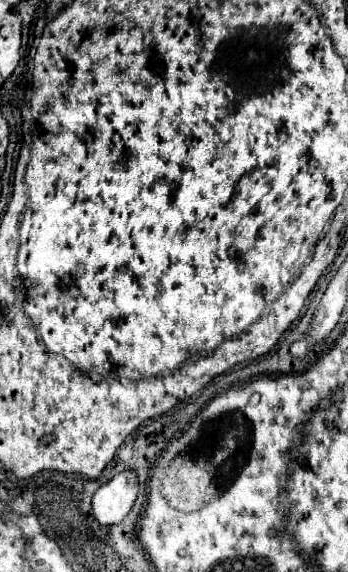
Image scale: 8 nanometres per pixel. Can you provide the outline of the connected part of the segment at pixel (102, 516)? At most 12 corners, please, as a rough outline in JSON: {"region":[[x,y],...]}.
{"region":[[120,472],[92,498],[100,526],[124,520],[138,496],[136,472]]}

